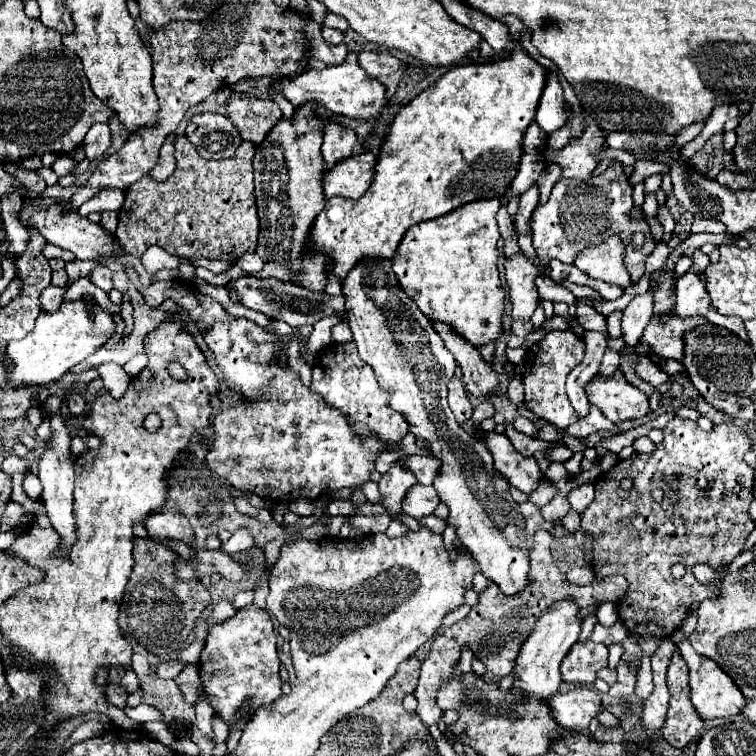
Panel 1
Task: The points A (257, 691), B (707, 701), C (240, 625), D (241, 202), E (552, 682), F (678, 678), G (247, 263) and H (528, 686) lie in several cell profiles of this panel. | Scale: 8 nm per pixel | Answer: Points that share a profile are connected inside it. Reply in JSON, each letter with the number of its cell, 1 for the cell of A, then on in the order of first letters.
{"A":1,"B":2,"C":1,"D":3,"E":4,"F":5,"G":6,"H":4}

